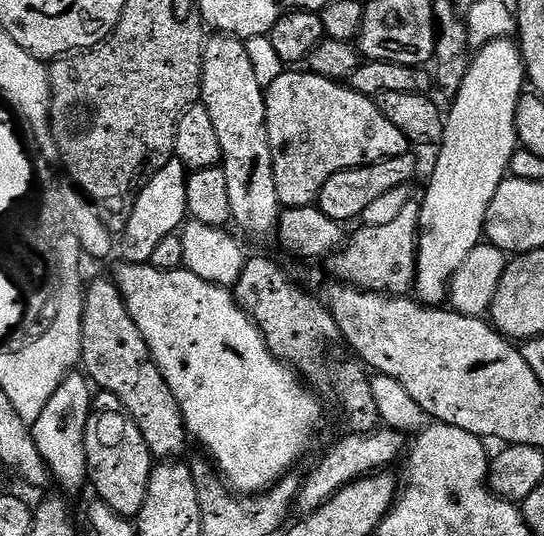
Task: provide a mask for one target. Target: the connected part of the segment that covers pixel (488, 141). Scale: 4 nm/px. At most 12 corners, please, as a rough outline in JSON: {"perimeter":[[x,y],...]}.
{"perimeter":[[510,39],[473,54],[421,198],[416,297],[438,307],[519,148]]}

